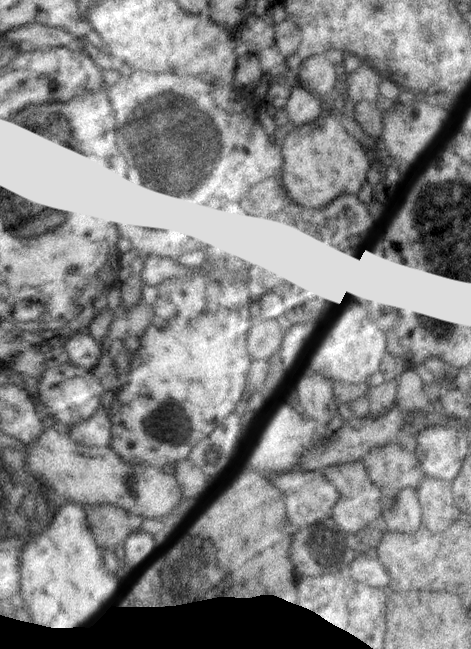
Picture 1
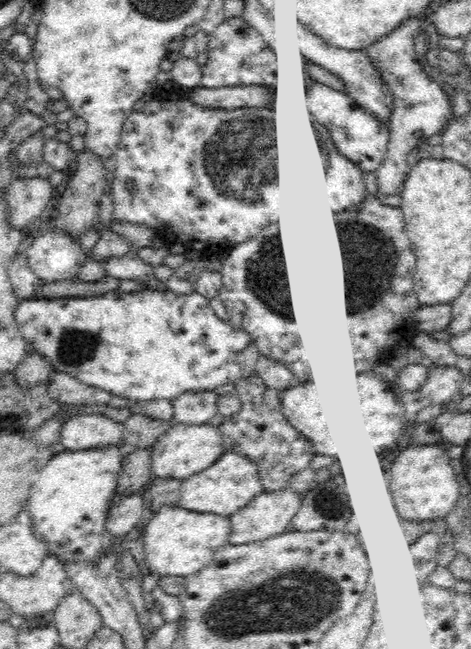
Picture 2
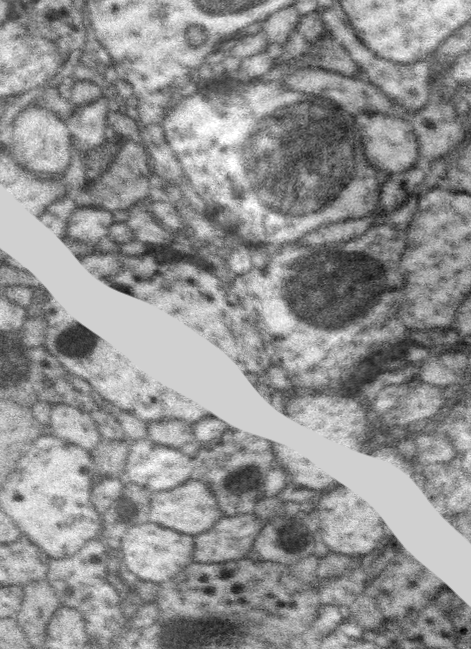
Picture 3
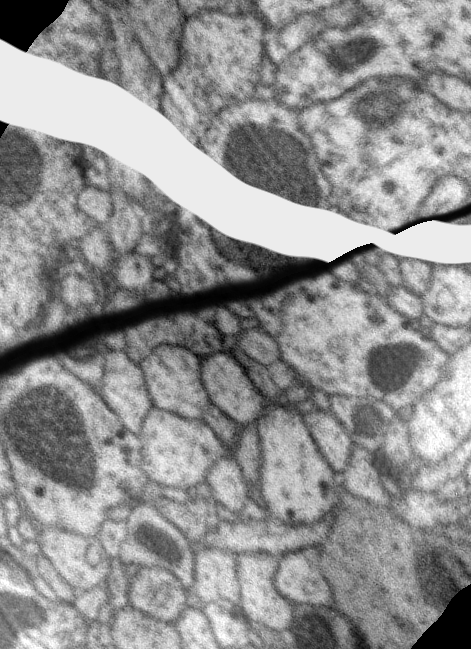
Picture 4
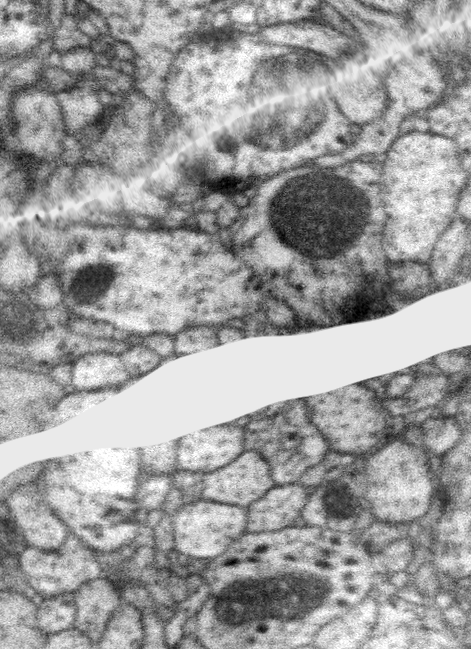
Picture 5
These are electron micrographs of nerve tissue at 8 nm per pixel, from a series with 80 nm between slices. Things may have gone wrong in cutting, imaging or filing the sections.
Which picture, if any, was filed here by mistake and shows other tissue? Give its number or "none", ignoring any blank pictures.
none

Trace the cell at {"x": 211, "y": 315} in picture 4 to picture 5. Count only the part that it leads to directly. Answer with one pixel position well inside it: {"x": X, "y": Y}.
{"x": 281, "y": 432}

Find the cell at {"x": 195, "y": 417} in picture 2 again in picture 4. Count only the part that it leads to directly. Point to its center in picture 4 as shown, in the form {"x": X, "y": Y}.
{"x": 256, "y": 345}

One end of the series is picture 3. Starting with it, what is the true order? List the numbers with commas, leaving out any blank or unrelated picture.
3, 5, 2, 1, 4

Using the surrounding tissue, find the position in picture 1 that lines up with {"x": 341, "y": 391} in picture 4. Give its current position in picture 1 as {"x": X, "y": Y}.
{"x": 221, "y": 421}

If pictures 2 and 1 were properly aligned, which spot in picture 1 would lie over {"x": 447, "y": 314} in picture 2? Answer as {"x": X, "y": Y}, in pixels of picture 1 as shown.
{"x": 251, "y": 54}

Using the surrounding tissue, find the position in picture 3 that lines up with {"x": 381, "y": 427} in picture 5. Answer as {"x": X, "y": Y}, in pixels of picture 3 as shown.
{"x": 362, "y": 441}

